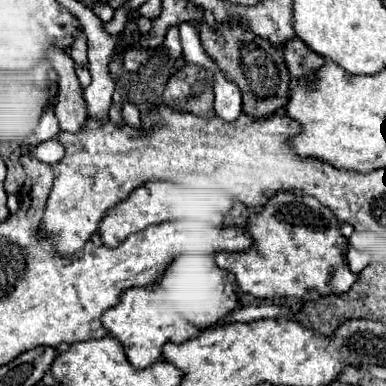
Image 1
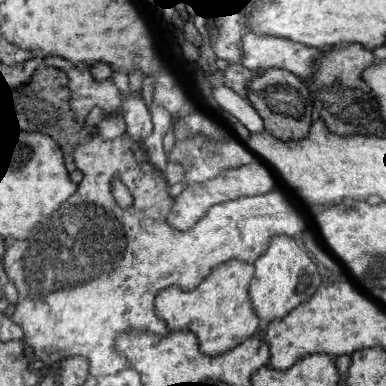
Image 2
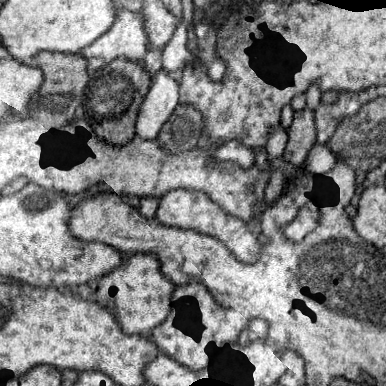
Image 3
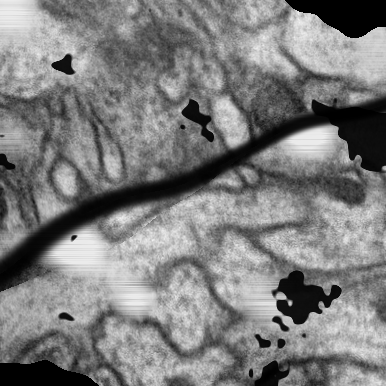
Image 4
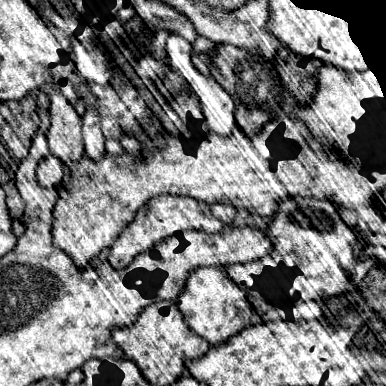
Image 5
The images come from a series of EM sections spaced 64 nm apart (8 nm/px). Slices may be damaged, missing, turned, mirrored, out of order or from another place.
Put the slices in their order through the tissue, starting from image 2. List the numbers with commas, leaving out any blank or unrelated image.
2, 3, 4, 5, 1

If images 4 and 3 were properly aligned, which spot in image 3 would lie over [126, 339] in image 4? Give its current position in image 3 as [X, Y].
[257, 358]

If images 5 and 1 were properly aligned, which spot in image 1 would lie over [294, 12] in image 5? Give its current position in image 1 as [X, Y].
[311, 10]

